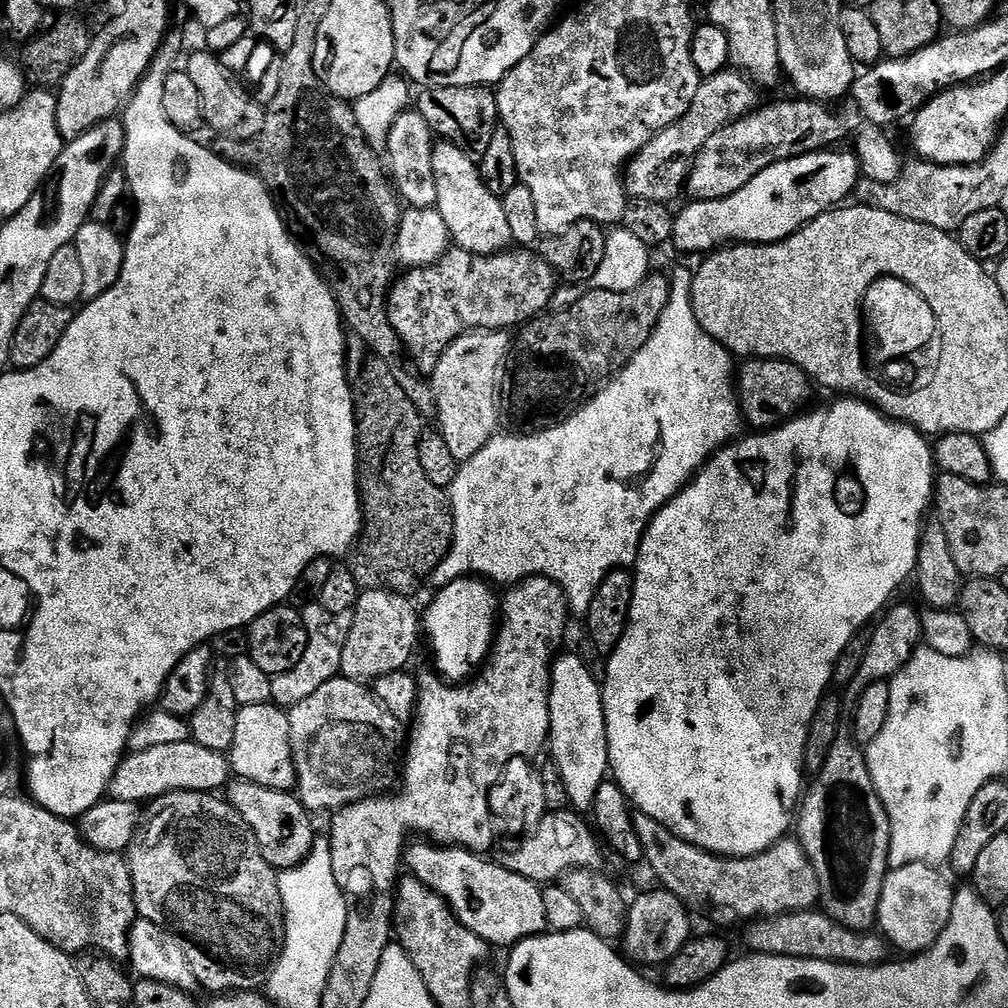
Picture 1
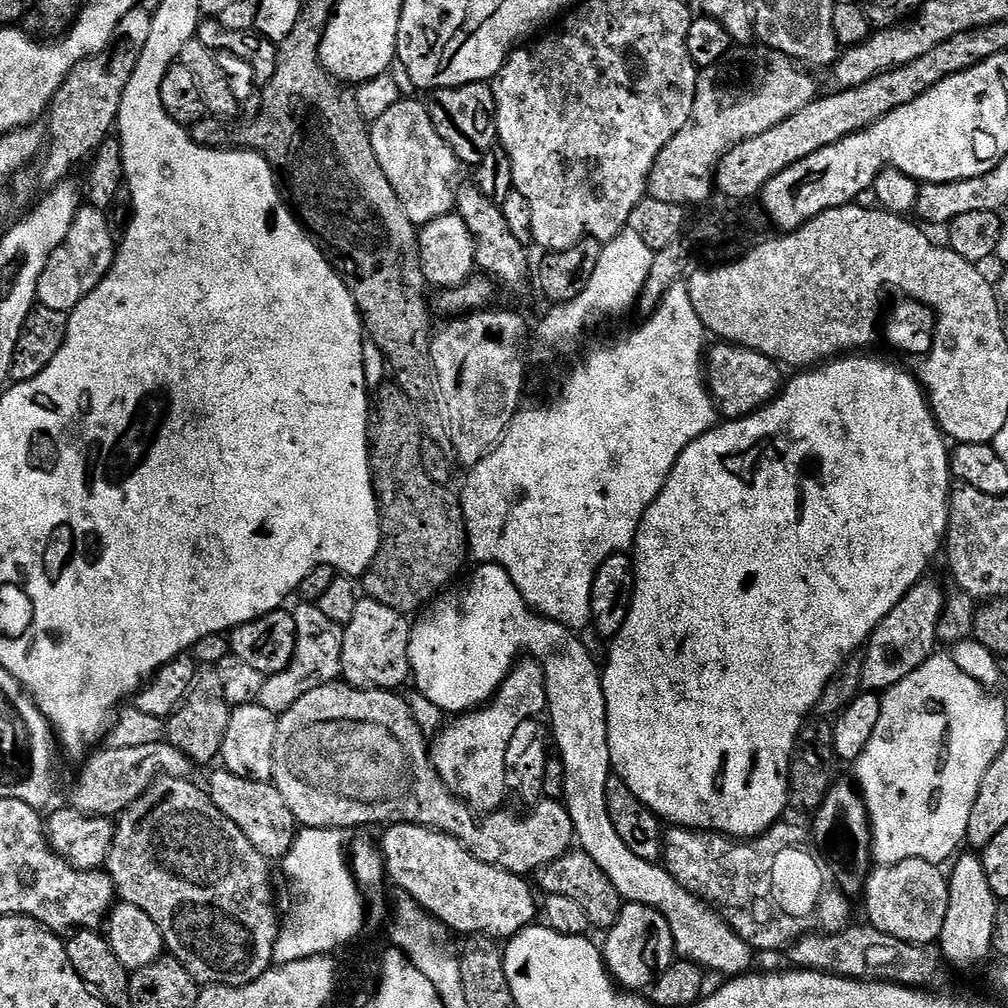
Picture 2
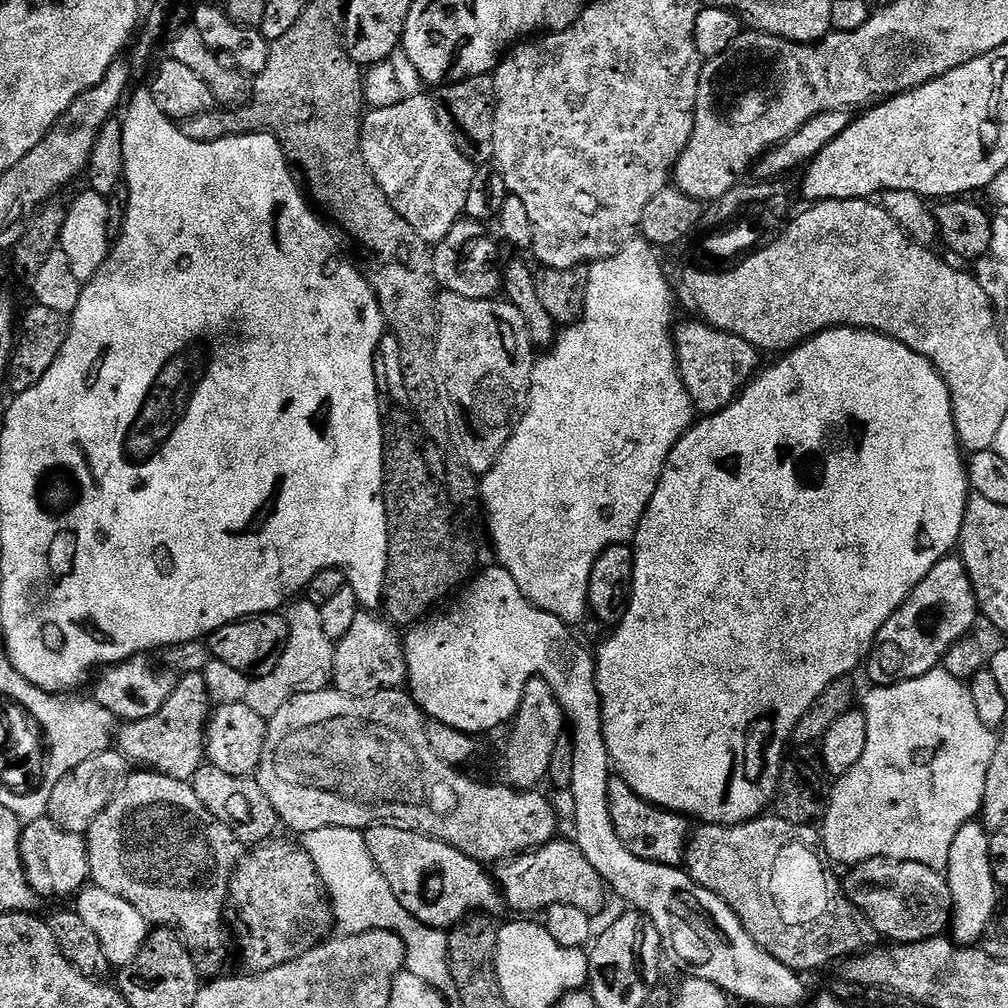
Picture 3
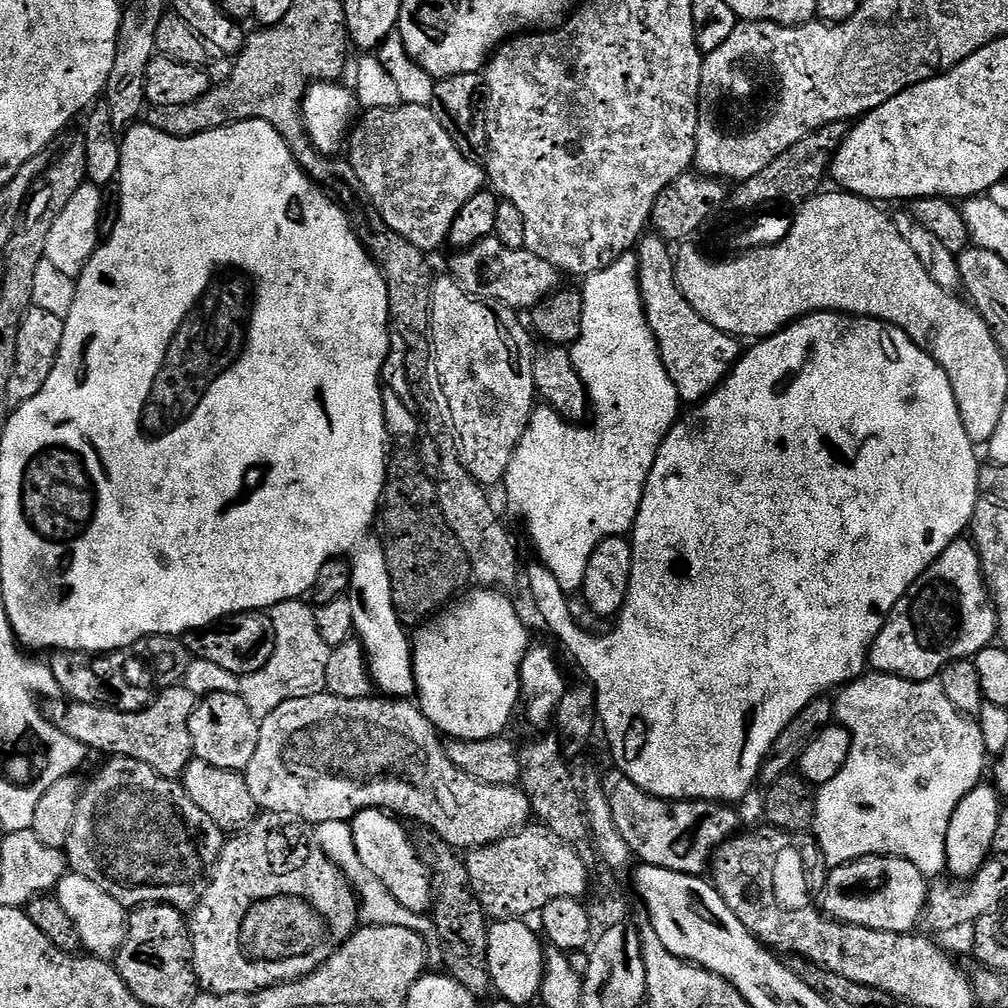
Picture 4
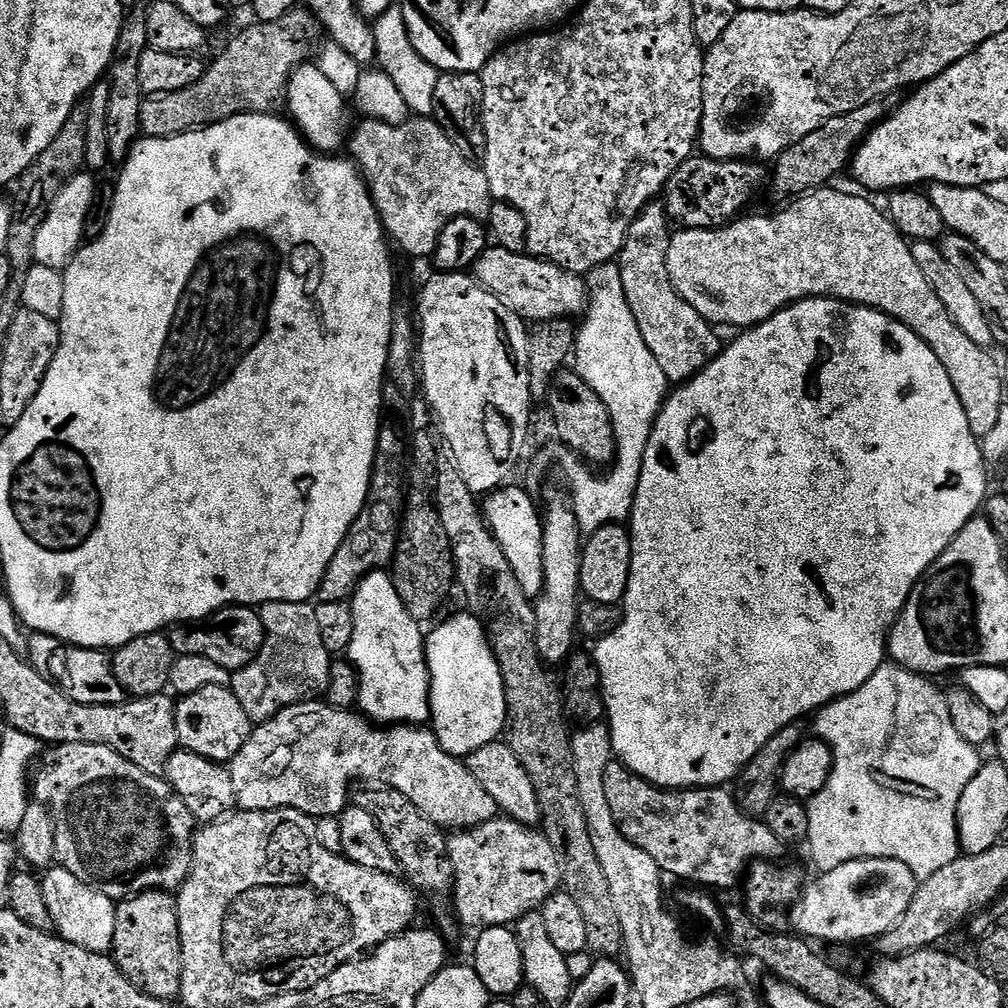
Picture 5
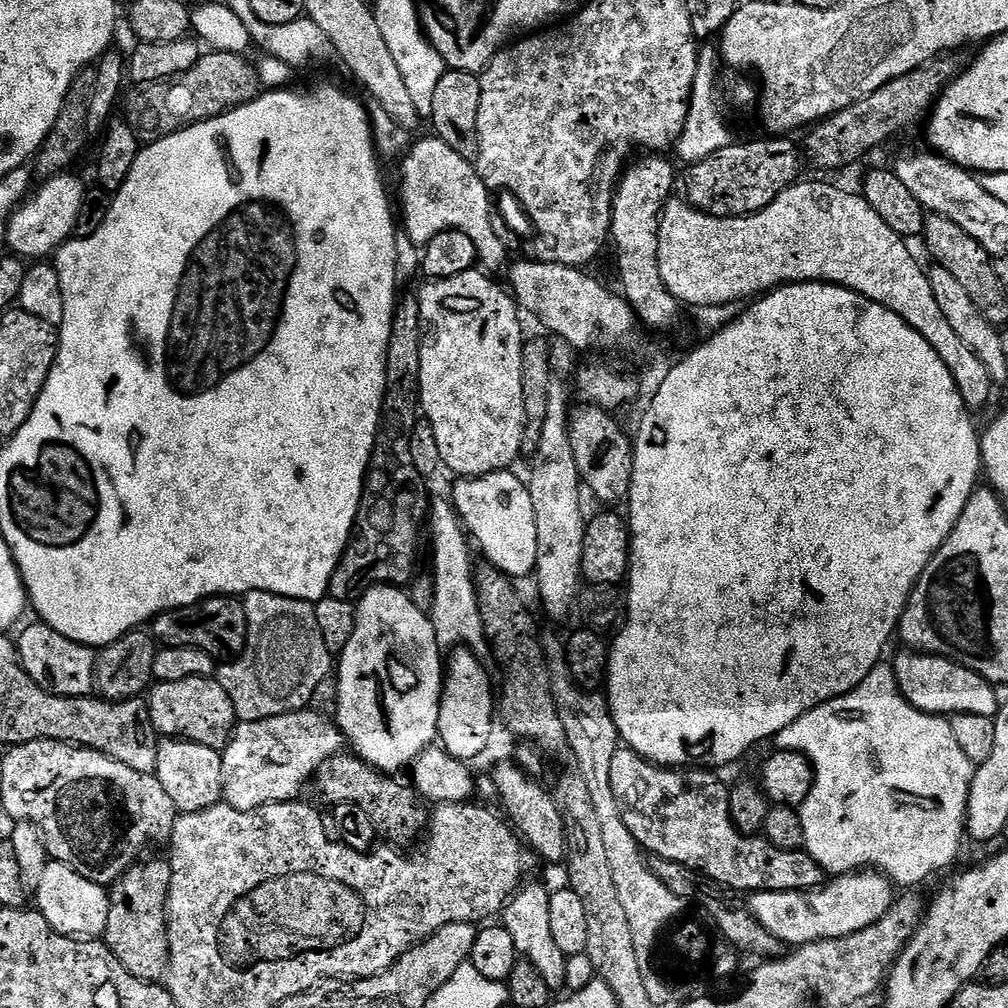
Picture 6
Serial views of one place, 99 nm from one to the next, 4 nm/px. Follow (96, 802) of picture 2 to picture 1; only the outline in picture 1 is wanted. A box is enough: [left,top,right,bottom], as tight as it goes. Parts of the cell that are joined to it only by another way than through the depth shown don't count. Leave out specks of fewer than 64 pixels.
[107,738,233,805]

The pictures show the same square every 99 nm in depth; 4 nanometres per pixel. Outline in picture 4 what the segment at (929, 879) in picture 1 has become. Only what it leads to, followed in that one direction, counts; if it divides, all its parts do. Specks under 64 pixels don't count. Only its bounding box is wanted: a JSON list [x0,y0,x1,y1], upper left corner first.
[822,856,930,933]

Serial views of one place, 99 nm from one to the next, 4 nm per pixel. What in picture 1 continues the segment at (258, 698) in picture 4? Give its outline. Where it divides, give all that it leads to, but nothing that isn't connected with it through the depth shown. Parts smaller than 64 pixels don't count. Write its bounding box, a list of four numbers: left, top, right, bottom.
[271,602,352,710]

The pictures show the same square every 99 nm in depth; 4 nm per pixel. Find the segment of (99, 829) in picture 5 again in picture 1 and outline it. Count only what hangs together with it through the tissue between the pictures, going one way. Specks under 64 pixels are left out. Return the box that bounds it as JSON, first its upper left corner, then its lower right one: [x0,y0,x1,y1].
[126,792,284,994]

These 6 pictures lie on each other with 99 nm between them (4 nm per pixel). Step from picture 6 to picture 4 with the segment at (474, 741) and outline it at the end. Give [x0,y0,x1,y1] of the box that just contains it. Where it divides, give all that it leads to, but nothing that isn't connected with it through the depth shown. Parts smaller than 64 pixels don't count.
[411,587,530,740]

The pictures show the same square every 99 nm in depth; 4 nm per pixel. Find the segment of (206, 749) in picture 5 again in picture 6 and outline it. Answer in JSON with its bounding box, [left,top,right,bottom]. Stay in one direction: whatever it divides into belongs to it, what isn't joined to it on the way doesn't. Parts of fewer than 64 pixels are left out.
[146,678,238,750]

